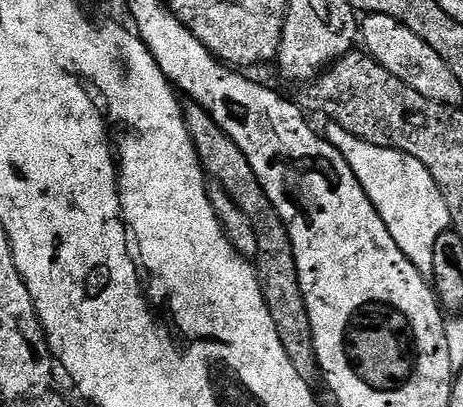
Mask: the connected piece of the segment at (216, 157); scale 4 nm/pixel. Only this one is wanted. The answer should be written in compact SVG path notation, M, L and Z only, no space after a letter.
M198 103L185 104L184 118L202 170L217 186L226 190L228 197L232 197L232 201L240 205L248 221L252 221L259 253L256 260L258 284L260 293L264 293L264 305L268 309L268 317L272 317L272 325L276 325L276 337L280 337L280 345L284 345L284 353L288 353L288 361L292 361L292 369L300 373L305 383L317 384L320 379L318 358L288 229L284 221L280 221L280 213L276 213L272 201L268 201L256 173L252 173L252 165L248 165L248 157L244 157L236 141L232 141L232 137L228 137L228 133L224 133L224 129L220 129L220 125L216 125L213 117Z

